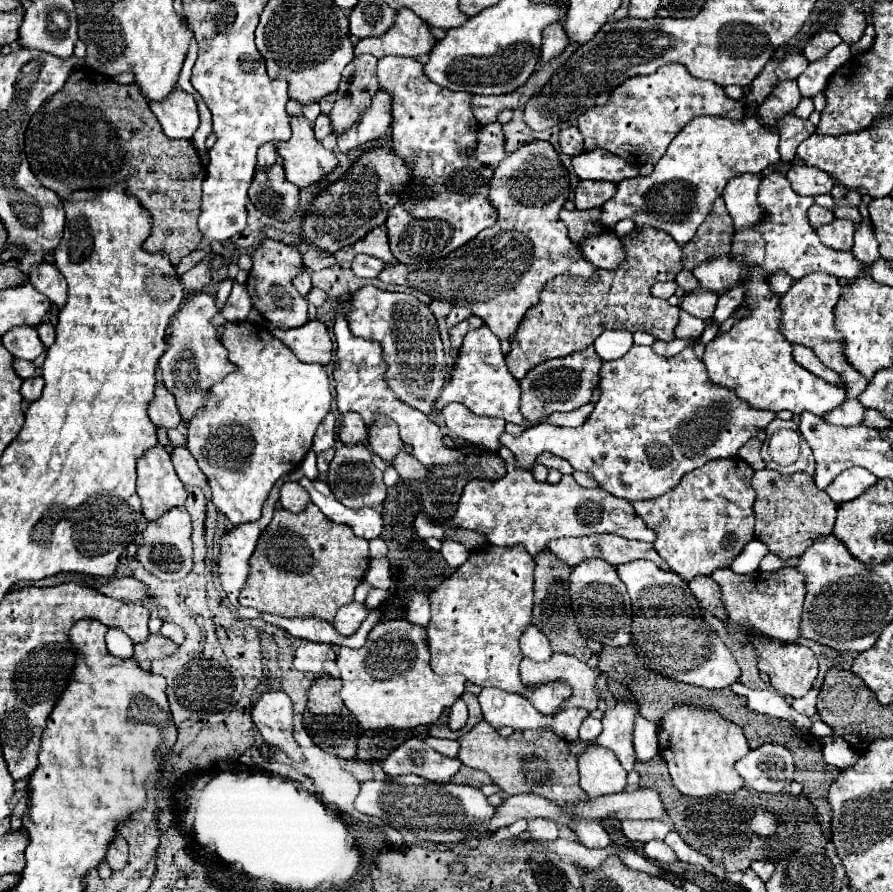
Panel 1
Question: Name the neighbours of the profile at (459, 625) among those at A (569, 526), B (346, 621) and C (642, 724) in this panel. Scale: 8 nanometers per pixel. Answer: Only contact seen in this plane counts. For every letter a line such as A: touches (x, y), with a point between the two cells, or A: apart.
A: touches (511, 546)
B: apart
C: apart

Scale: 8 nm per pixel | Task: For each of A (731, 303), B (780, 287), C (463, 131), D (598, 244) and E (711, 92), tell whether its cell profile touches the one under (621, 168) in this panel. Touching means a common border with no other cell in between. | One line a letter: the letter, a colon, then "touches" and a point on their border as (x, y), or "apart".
A: apart
B: apart
C: apart
D: apart
E: touches (615, 155)

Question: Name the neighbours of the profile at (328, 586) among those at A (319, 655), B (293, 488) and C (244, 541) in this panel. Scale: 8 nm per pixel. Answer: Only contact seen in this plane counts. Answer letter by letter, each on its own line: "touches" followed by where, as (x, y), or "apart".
A: apart
B: touches (292, 511)
C: touches (252, 553)

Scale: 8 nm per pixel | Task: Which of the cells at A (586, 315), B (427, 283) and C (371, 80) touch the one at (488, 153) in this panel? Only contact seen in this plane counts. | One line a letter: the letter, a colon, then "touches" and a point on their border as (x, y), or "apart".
A: apart
B: touches (500, 161)
C: apart

